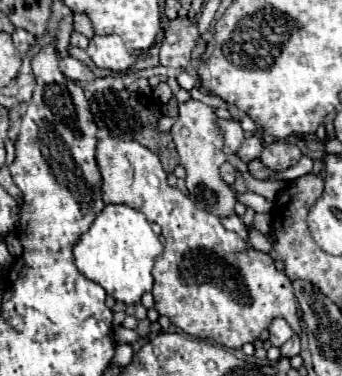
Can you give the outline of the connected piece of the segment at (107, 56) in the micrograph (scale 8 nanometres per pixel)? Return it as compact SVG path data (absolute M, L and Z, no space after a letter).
M116 34L94 36L86 48L86 54L98 68L106 68L112 72L126 72L134 62L122 38L118 38Z

